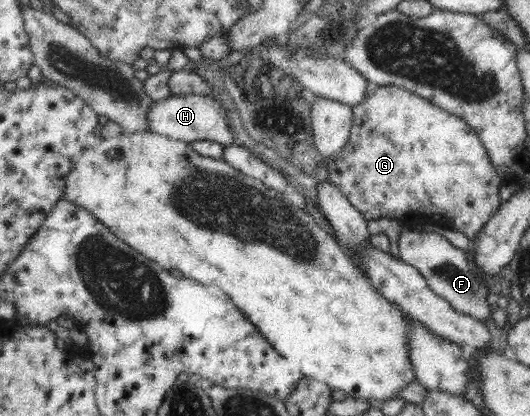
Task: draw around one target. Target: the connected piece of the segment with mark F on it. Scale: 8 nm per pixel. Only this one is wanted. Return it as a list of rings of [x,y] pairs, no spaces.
[[[408,228],[400,233],[398,247],[399,258],[419,271],[431,291],[446,299],[453,309],[483,323],[493,320],[491,308],[498,303],[488,299],[487,277],[476,269],[476,265],[469,263],[466,251],[456,248],[443,235],[431,230],[417,232]]]

